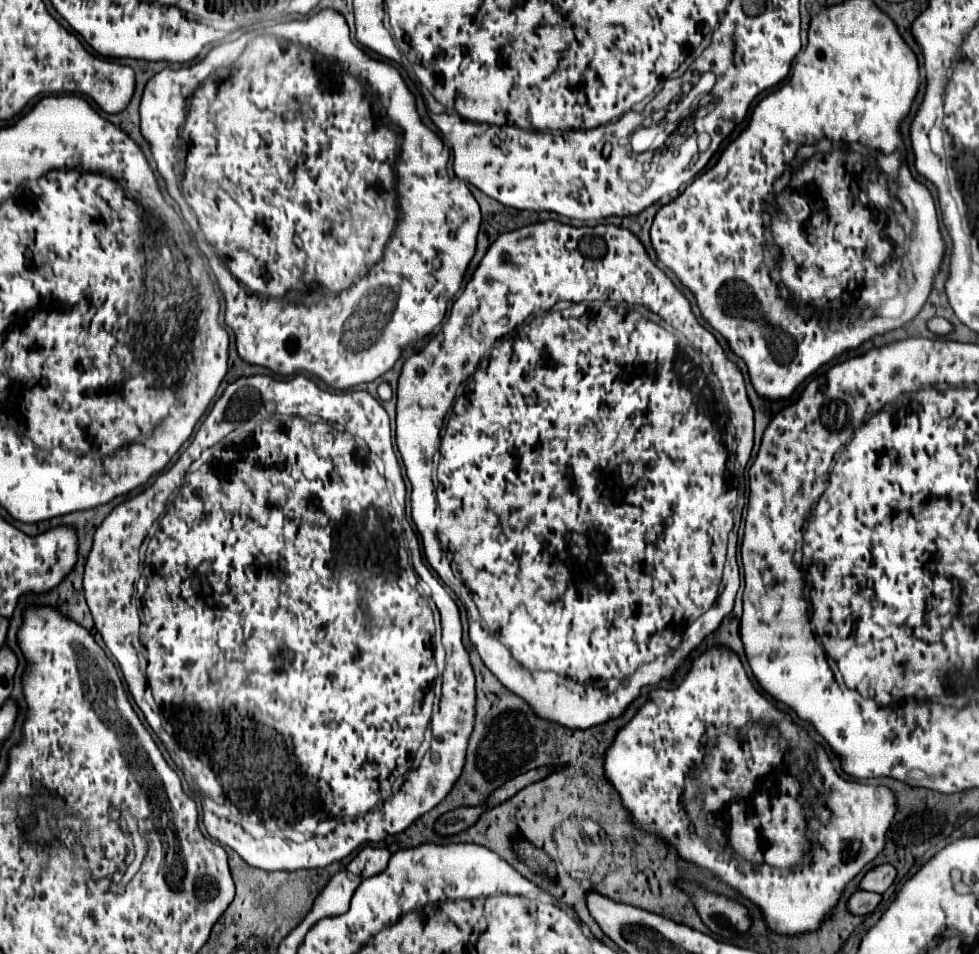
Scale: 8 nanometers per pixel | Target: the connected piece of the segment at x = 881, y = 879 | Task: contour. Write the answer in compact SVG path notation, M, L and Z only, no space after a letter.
M876 865L862 877L862 881L858 883L858 889L884 893L892 885L894 877L896 877L896 869L892 865Z

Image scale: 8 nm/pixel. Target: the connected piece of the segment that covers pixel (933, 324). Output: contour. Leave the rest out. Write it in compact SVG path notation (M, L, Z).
M932 317L932 319L926 323L926 327L928 327L932 333L936 333L936 335L948 335L948 333L952 331L952 325L950 325L946 319L942 319L942 317Z

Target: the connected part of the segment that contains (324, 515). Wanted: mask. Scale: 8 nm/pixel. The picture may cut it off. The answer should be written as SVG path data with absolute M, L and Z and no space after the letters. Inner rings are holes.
M270 375L240 377L238 381L230 383L226 387L226 391L222 393L222 397L214 403L212 411L208 413L208 417L200 425L190 447L192 449L186 449L180 455L180 459L168 471L158 475L158 479L152 485L146 487L137 496L118 505L96 529L94 545L88 553L86 571L84 571L86 601L88 601L96 629L100 631L106 649L110 655L115 657L115 661L120 666L128 692L143 712L146 721L158 735L158 739L164 743L166 751L170 751L170 757L178 755L178 753L194 753L192 757L194 757L196 765L200 769L204 769L204 781L196 779L194 773L190 773L190 777L188 777L190 783L194 783L198 787L198 793L202 793L198 797L200 799L218 799L218 793L230 793L232 807L218 809L218 805L214 803L212 813L204 813L204 817L202 817L204 827L210 833L210 837L216 839L218 843L234 849L248 865L264 869L264 871L296 871L296 869L328 867L330 863L348 857L362 843L378 843L390 835L402 833L418 817L422 817L432 807L436 807L448 795L452 785L458 781L458 777L464 769L468 737L472 735L472 729L474 729L474 709L476 709L476 705L474 705L476 703L474 671L472 671L472 665L468 659L468 651L462 645L460 611L458 611L458 605L454 603L452 595L446 591L446 587L422 563L418 537L410 523L405 520L406 485L402 481L400 465L396 461L392 441L390 441L390 419L388 413L384 411L384 407L380 405L380 401L374 399L368 391L352 391L352 393L332 395L328 391L322 391L312 379L308 379L304 375L296 375L292 379L274 379ZM200 457L202 457L202 465L196 471L190 471L192 463L198 461ZM192 475L196 475L196 505L168 505L172 495L176 491L180 491L182 483ZM360 505L364 505L364 509L367 509L364 517L367 517L368 521L364 521L364 517L360 517ZM158 517L160 517L160 521L158 521L160 527L148 543L146 559L144 559L146 571L140 577L140 545L142 545L144 537L148 535L152 523ZM404 538L408 550L410 547L411 562L414 561L413 569L412 565L408 563L408 555L404 551ZM435 651L443 651L443 656L446 656L446 669L442 675L440 711L436 715L432 715L432 699L428 699L428 703L426 703L426 697L432 687L432 681L438 675L436 659L434 659ZM144 659L146 659L148 682L144 674L144 667L140 668L141 664L145 663ZM428 725L432 729L432 743L430 743L430 751L426 755L426 761L422 761L420 767L410 773L408 781L394 795L392 793L394 783L400 777L404 777L404 773L408 773L412 769L414 753L420 749ZM302 817L304 817L304 821L308 821L308 827L312 827L312 831L318 831L318 833L328 831L332 827L332 821L336 821L338 825L328 835L304 839L304 837L300 837L300 833L296 833L298 825L302 823Z

